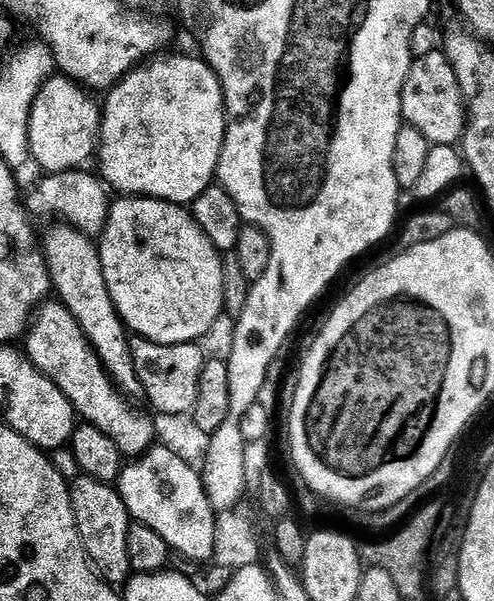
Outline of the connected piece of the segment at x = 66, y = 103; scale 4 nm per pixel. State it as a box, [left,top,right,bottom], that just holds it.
[29,76,101,175]

